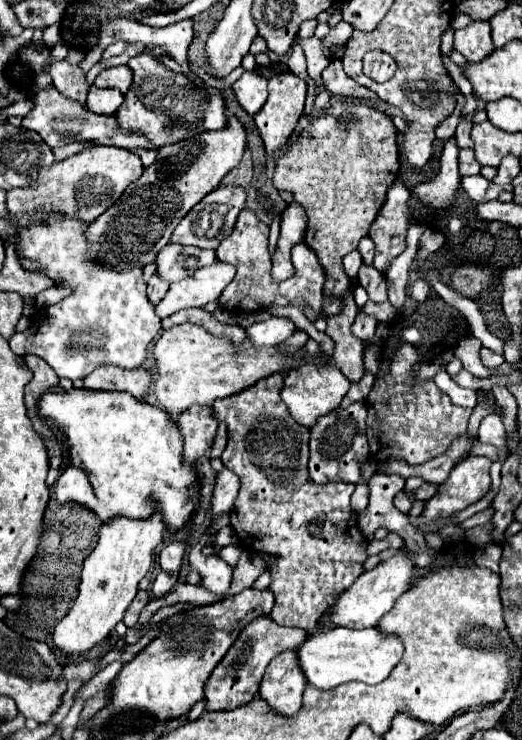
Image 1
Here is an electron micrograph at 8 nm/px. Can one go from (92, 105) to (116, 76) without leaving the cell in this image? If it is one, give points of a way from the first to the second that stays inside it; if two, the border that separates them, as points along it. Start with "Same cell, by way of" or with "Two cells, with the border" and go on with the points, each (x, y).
Two cells, with the border (93, 85), (96, 85), (101, 89), (119, 89), (119, 91), (121, 91), (121, 93), (124, 94)

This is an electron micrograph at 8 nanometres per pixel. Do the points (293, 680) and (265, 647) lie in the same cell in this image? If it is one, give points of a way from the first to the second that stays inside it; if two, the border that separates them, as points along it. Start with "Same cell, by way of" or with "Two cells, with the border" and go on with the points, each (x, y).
Two cells, with the border (258, 694), (260, 682), (265, 674), (267, 665), (279, 653), (298, 648)

